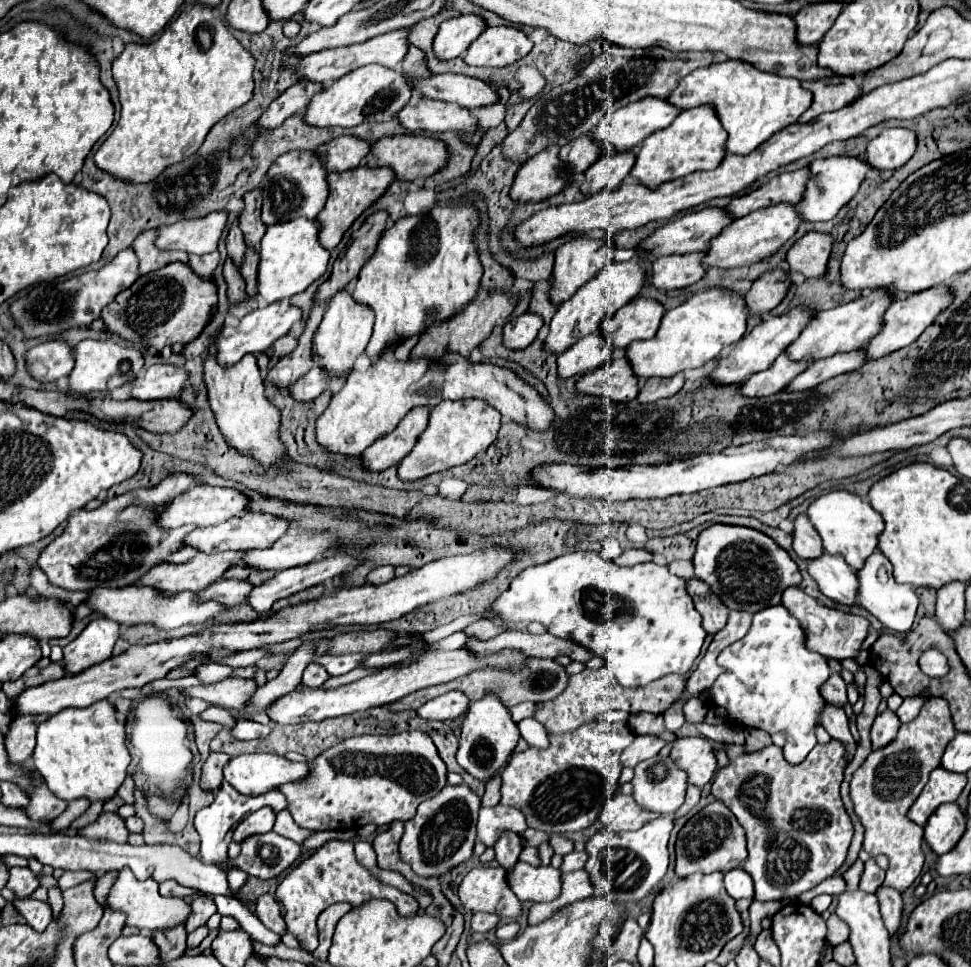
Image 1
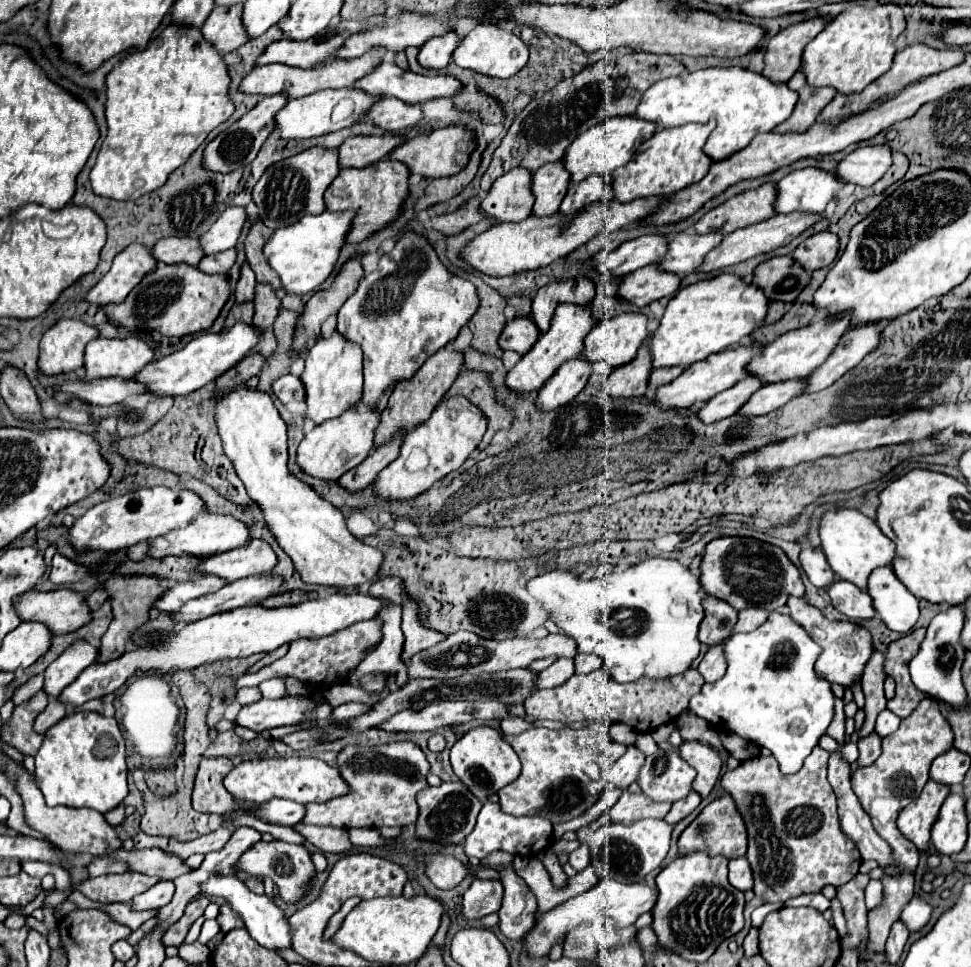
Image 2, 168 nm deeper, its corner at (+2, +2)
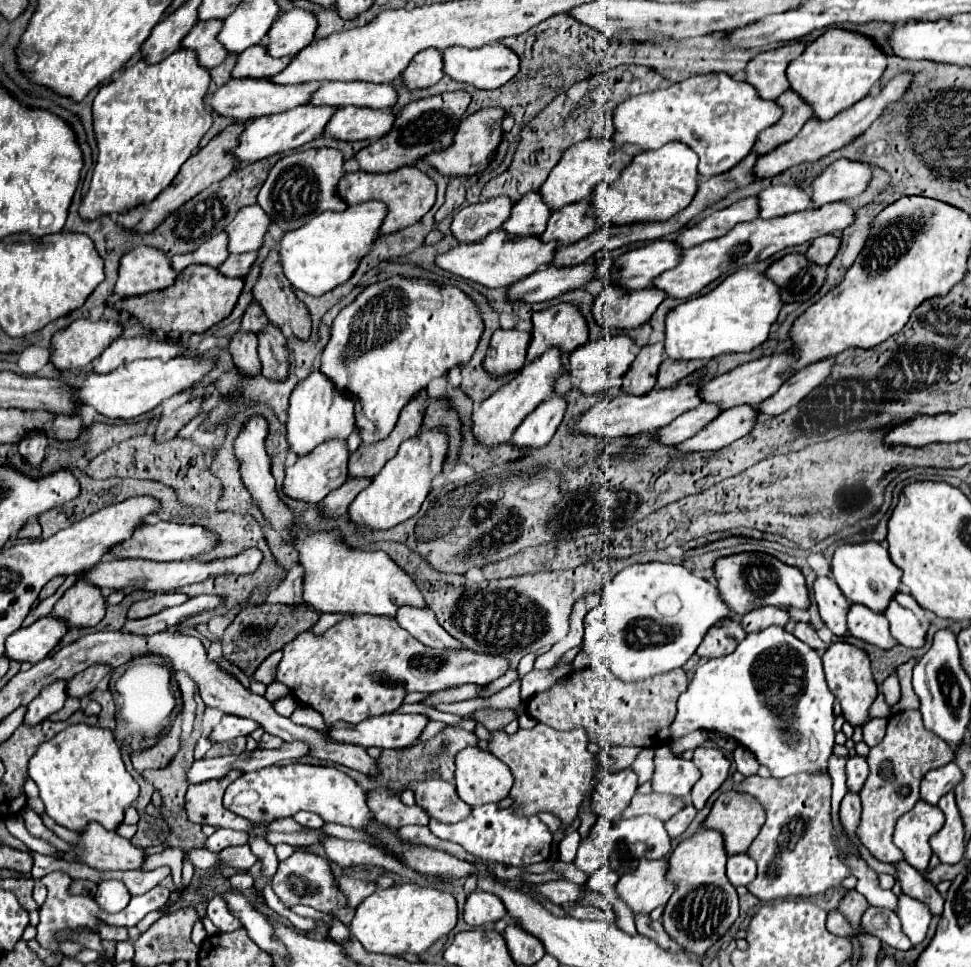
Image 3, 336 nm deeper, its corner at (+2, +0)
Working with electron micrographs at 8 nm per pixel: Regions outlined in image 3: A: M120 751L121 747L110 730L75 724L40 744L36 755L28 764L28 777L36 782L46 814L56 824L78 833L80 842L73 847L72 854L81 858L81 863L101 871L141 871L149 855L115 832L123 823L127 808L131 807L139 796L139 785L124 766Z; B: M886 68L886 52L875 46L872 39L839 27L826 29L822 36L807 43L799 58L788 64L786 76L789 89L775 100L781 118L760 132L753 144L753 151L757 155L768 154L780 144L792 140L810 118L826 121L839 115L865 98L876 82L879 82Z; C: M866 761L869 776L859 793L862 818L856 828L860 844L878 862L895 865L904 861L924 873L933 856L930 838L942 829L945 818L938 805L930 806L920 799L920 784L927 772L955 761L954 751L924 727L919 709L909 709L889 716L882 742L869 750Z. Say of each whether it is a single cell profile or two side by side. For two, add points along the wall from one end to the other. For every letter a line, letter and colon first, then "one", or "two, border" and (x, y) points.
A: two, border (114, 831), (105, 828), (97, 822), (91, 822), (79, 835)
B: two, border (789, 89), (810, 108), (813, 117)
C: two, border (920, 800), (897, 820), (893, 829), (892, 840), (900, 850), (902, 860)

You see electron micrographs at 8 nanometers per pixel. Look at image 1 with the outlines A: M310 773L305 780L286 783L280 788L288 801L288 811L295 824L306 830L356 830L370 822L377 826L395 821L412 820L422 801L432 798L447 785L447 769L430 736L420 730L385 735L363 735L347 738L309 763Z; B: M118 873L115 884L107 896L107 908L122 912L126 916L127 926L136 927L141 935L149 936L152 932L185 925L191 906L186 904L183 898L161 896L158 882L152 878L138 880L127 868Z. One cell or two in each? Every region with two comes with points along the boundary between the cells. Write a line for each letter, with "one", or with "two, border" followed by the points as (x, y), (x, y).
A: one
B: one

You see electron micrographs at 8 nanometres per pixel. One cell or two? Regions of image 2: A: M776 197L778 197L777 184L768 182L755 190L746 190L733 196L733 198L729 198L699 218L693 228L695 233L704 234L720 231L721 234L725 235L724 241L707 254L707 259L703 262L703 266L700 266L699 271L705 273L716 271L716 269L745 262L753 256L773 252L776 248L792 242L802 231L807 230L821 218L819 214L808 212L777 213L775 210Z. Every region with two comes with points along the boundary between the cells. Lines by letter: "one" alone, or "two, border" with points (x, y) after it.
A: two, border (776, 213), (761, 221), (738, 227), (725, 235)

